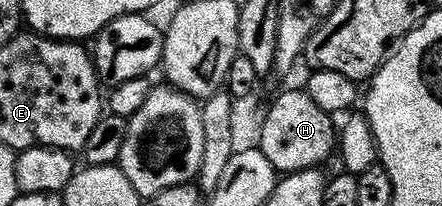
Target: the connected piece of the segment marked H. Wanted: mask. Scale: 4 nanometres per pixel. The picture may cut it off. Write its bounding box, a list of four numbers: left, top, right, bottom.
[259,88,336,172]

